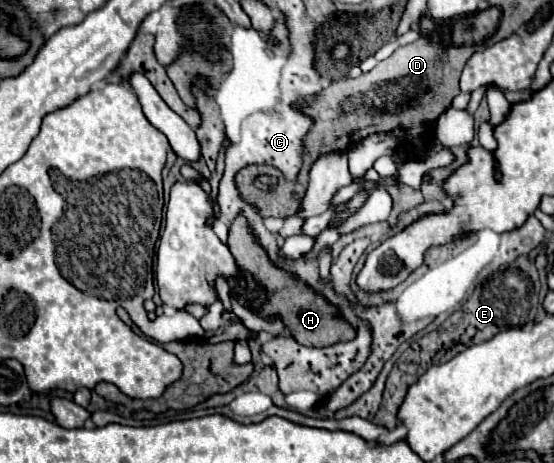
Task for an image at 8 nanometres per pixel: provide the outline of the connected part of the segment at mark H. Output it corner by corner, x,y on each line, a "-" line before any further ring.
244,217
234,219
234,223
230,227
230,235
228,235
228,249
232,251
232,257
236,259
236,265
240,267
240,275
250,273
256,279
256,283
264,283
264,289
268,291
268,303
264,303
264,307
260,307
260,311
252,311
254,315
262,317
264,321
282,319
286,335
292,335
300,345
328,347
338,341
348,341
354,337
354,329
350,325
346,325
342,319
334,317
332,305
328,305
320,295
310,291
306,285
302,285
300,281
290,277
288,273
276,269
268,261
264,249
250,235

